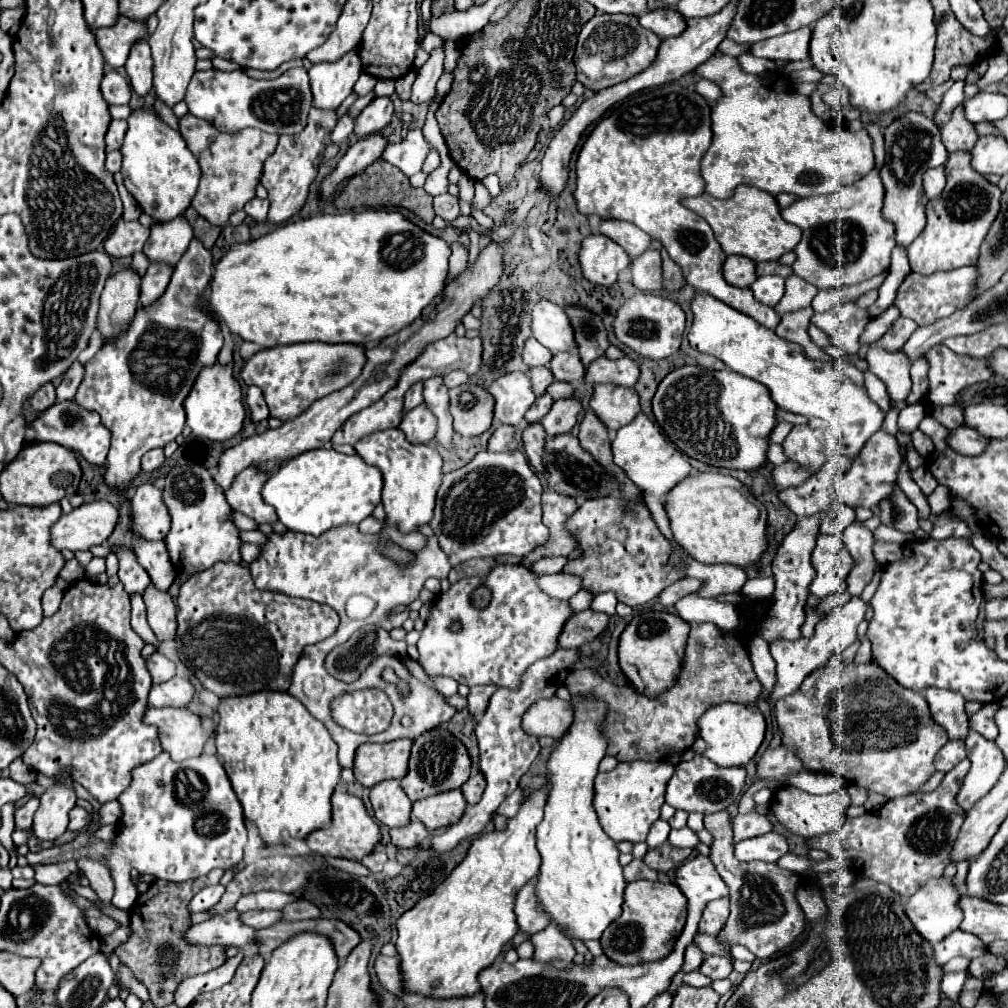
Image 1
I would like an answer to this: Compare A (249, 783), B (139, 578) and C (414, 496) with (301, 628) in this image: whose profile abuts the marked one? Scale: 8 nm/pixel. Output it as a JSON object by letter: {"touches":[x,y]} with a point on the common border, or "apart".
{"A":{"touches":[254,692]},"B":"apart","C":"apart"}

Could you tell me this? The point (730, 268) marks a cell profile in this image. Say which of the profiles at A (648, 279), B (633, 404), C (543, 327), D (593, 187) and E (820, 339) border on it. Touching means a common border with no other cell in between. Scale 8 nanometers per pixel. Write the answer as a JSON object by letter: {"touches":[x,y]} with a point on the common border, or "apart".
{"A":"apart","B":"apart","C":"apart","D":{"touches":[727,281]},"E":"apart"}

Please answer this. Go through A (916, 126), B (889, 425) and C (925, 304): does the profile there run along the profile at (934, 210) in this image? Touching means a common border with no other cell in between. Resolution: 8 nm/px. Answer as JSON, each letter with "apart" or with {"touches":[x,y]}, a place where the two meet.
{"A":{"touches":[923,227]},"B":"apart","C":{"touches":[944,271]}}

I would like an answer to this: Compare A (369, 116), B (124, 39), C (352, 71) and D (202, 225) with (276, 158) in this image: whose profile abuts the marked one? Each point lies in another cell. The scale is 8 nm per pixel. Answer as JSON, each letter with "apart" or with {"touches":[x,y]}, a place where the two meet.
{"A":"apart","B":"apart","C":{"touches":[325,109]},"D":"apart"}

